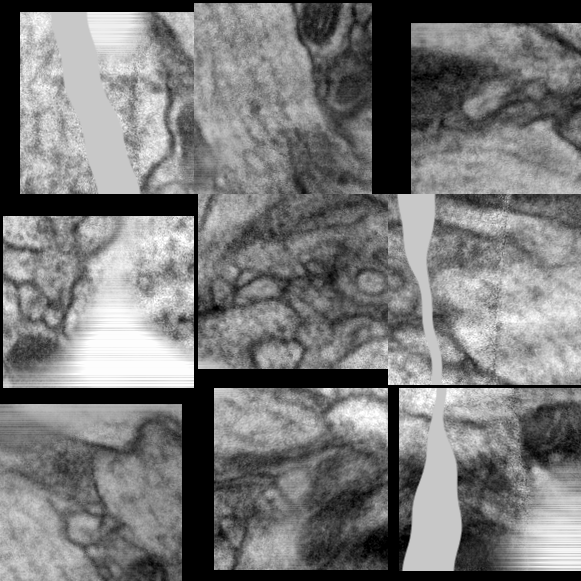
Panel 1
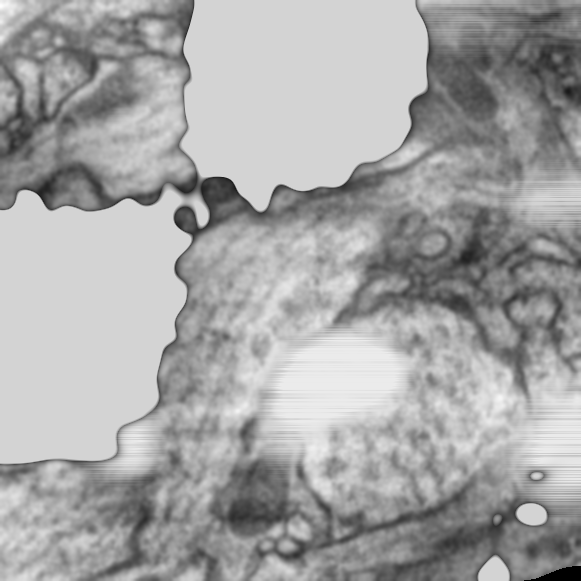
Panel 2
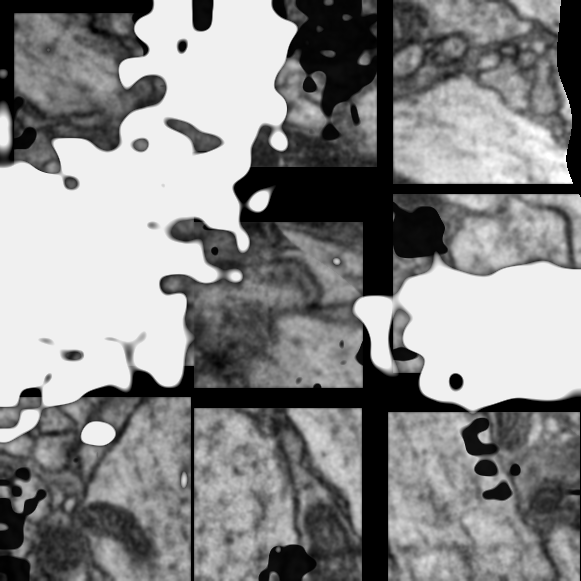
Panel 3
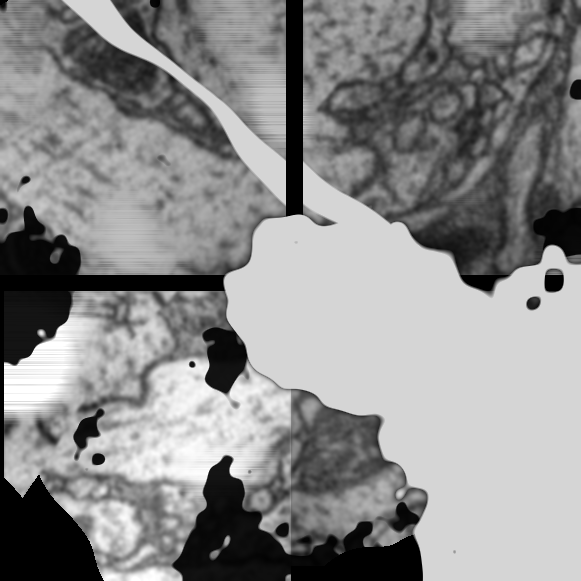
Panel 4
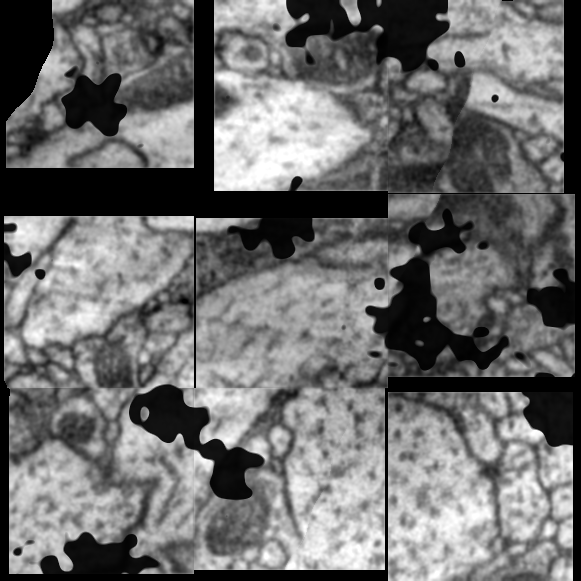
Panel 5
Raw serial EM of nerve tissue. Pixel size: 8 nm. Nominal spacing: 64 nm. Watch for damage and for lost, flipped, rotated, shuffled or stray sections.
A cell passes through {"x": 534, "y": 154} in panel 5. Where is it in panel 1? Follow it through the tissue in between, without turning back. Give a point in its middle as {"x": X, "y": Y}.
{"x": 296, "y": 484}

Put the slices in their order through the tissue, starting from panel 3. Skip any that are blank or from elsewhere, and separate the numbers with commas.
3, 4, 1, 2, 5

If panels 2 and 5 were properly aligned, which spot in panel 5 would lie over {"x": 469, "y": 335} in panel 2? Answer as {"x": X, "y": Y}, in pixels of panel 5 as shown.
{"x": 451, "y": 448}

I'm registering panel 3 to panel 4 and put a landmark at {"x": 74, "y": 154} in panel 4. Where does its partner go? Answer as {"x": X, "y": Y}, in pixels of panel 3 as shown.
{"x": 431, "y": 492}

